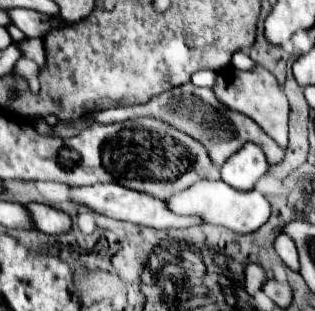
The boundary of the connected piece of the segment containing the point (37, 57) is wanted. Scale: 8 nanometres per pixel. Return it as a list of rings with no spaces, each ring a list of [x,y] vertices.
[[[22,39],[18,41],[18,49],[22,51],[22,57],[36,61],[40,68],[44,67],[44,43],[42,39]]]

